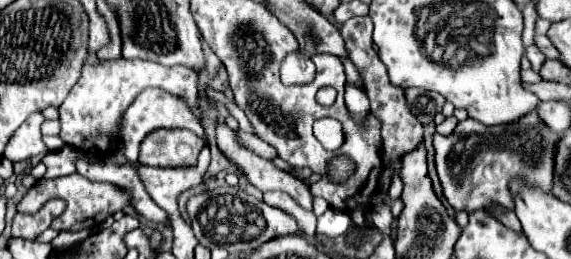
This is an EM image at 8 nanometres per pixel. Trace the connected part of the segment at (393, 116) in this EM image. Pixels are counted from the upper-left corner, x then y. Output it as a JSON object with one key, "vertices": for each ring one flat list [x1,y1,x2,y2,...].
{"vertices":[[352,17,343,24,340,32,344,39,348,39,348,55,364,79,366,95,370,99,370,113,382,125,380,133,382,133,384,149,386,149,384,159,388,161,394,157,402,157,404,153,408,153,422,141,422,123,410,113,404,101,404,91,390,85,386,77,386,67,382,65,382,61,378,61,378,53,372,49,372,21,370,17]]}

